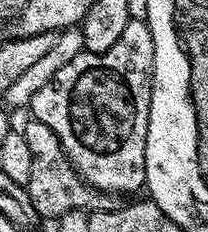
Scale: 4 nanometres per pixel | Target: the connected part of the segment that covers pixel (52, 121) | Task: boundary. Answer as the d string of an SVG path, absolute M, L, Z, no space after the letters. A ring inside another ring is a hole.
M130 18L123 37L103 53L82 50L39 93L35 93L31 104L32 118L43 121L63 145L65 155L77 170L77 176L96 191L124 196L125 191L142 190L145 187L145 146L147 125L153 92L153 38L149 24L144 18Z

